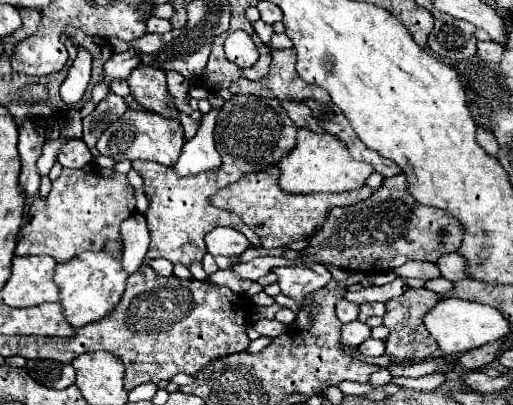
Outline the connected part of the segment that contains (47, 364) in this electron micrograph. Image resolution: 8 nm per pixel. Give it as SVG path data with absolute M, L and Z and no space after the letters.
M34 359L34 361L26 363L26 369L28 369L28 375L36 383L40 383L44 387L52 387L52 389L66 389L76 379L74 367L58 363L58 361L40 361L40 359Z

